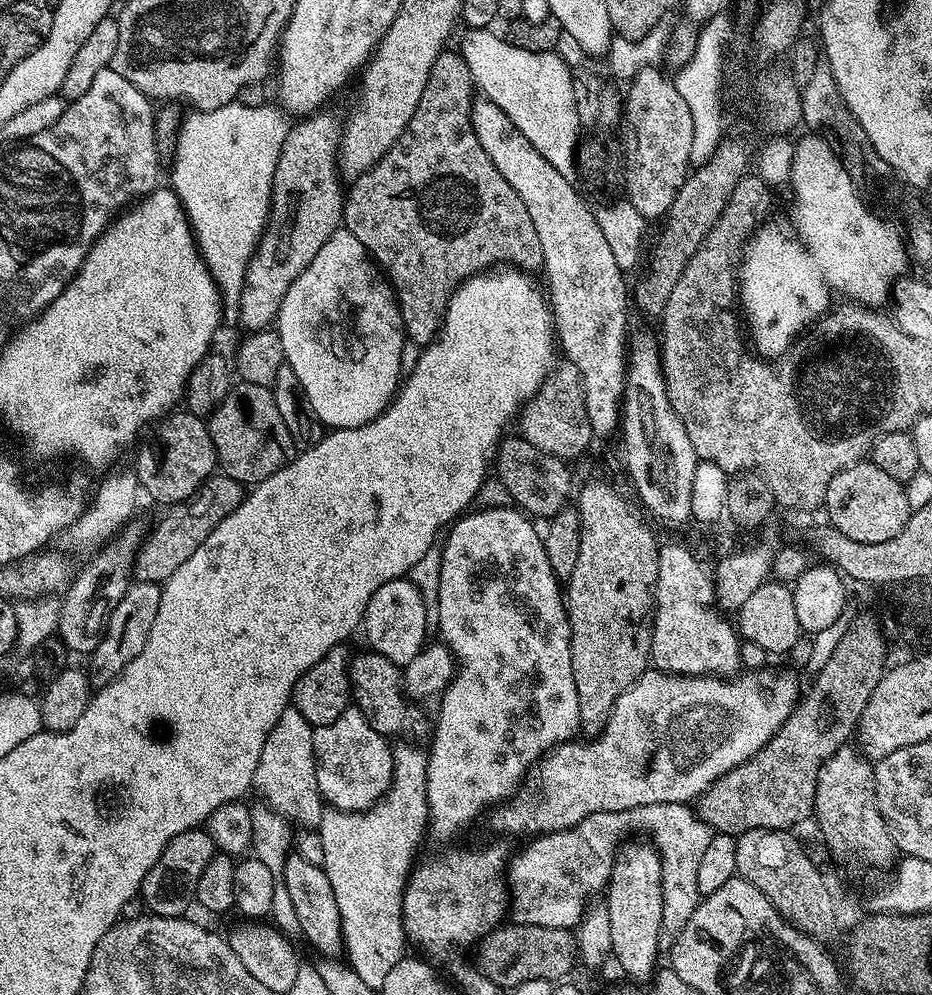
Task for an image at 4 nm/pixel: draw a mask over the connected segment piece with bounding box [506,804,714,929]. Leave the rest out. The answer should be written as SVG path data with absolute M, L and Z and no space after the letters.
M647 804L621 812L595 812L582 822L566 830L545 832L529 839L528 844L516 857L511 857L506 868L506 887L510 893L510 916L517 924L537 924L571 929L580 923L595 892L603 893L608 887L612 873L612 862L616 859L616 849L625 838L633 834L643 834L654 845L660 855L660 877L662 892L700 892L698 890L698 866L706 846L710 846L714 832L707 822L702 821L688 804Z

